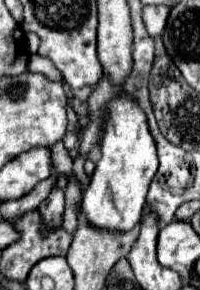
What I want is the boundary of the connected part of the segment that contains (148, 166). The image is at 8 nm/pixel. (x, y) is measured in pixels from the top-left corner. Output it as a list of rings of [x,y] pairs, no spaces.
[[[125,95],[109,103],[109,121],[101,139],[101,159],[91,175],[89,187],[83,191],[81,213],[87,223],[101,231],[125,233],[139,225],[145,209],[149,185],[157,173],[155,141],[147,129],[145,113],[139,105]]]

